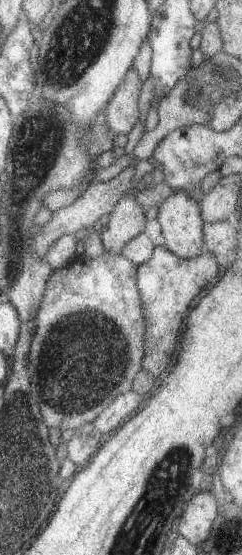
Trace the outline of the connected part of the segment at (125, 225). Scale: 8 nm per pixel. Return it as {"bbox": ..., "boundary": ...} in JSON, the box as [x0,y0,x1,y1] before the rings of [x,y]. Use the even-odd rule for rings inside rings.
{"bbox":[100,196,146,254],"boundary":[[[130,196],[122,198],[114,210],[108,214],[108,222],[100,234],[104,252],[120,254],[122,248],[138,234],[142,234],[146,226],[144,208]]]}

